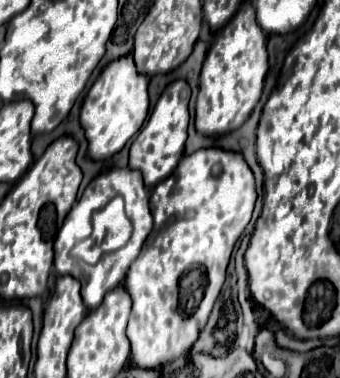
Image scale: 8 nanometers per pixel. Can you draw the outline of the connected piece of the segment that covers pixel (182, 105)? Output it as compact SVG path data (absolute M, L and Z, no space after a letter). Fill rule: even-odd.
M177 80L169 84L161 94L159 102L155 104L147 124L143 124L135 142L131 144L129 168L139 170L143 174L147 188L155 188L161 180L169 178L183 156L183 148L187 140L187 124L189 124L189 108L187 108L189 98L191 98L191 88L185 80Z

